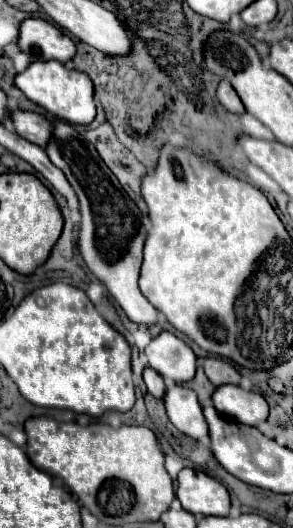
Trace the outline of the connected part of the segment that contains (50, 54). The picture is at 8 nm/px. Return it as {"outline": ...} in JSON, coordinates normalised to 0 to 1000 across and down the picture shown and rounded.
{"outline":[[[130,32],[75,40],[61,85],[109,116],[191,112],[205,119],[225,119],[259,104],[253,78],[171,40]]]}

